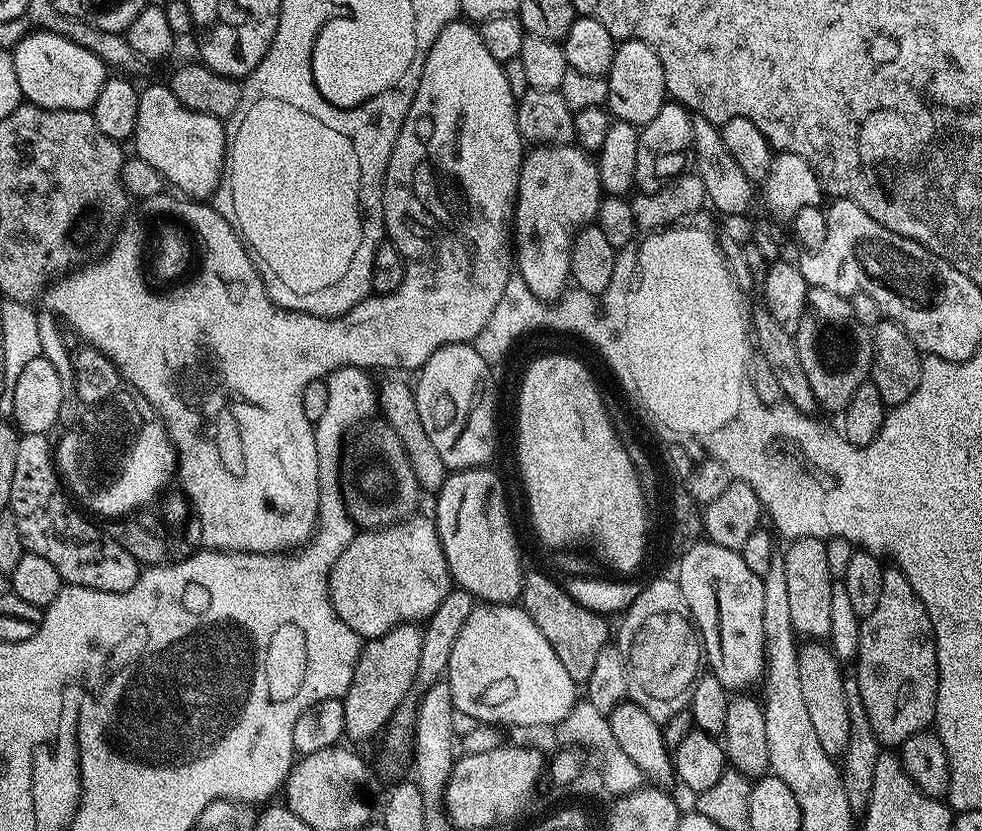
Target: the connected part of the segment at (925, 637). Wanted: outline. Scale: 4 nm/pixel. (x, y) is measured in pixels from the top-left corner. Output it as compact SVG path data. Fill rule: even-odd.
M895 566L885 567L882 574L882 595L878 598L878 607L860 622L860 641L856 647L856 659L854 661L854 675L858 678L858 690L862 694L862 704L866 706L866 714L870 717L870 726L874 726L874 734L882 746L899 746L906 742L914 734L923 732L933 727L936 719L936 695L938 694L938 658L936 657L936 639L930 622L930 614L926 614L926 606L922 606L922 598L914 594L914 586Z

